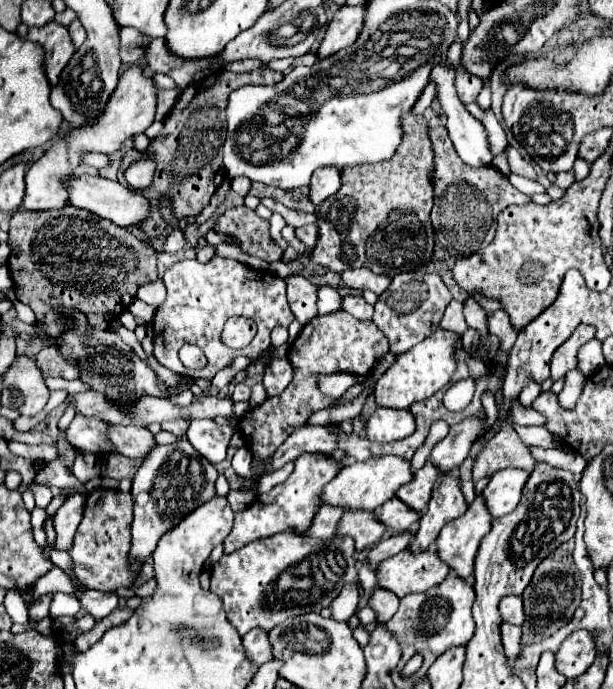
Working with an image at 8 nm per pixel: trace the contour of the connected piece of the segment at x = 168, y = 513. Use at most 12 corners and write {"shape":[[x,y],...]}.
{"shape":[[188,439],[132,481],[132,569],[210,501],[218,471]]}

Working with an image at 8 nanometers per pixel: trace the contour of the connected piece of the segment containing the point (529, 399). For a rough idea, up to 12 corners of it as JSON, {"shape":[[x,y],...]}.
{"shape":[[530,380],[519,396],[524,407],[531,406],[541,384]]}

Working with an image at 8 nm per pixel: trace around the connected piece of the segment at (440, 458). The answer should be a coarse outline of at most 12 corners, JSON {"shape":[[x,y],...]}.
{"shape":[[466,419],[434,445],[428,461],[440,475],[458,471],[484,431]]}

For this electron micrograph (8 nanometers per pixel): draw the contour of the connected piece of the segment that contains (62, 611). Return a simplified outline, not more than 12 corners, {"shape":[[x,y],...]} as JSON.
{"shape":[[56,591],[48,617],[74,617],[80,601],[74,595]]}

